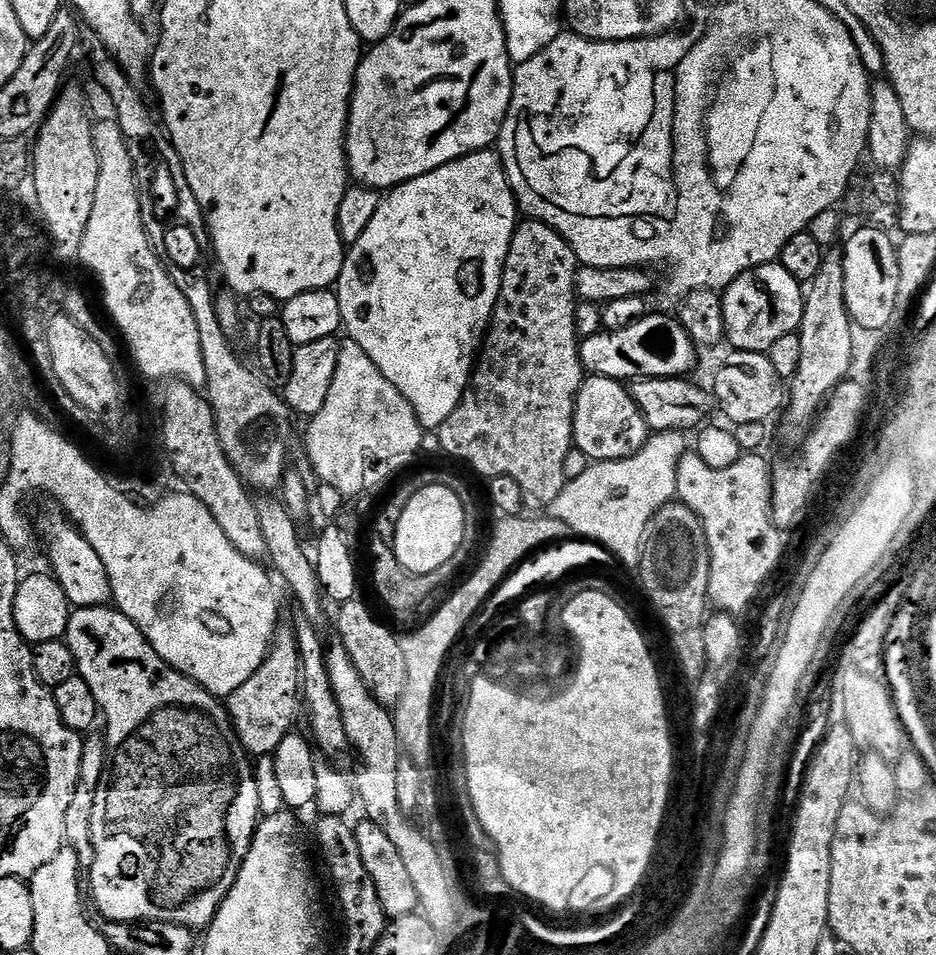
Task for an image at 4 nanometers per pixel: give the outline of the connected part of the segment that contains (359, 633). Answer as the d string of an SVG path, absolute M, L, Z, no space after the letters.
M348 600L337 609L338 638L350 654L362 682L366 682L371 696L382 707L392 710L399 704L406 690L406 658L400 644L401 639L374 616L362 600Z

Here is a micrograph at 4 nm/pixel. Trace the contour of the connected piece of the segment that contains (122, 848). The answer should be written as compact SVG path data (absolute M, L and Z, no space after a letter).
M115 607L75 609L68 617L66 643L76 659L77 673L84 679L86 686L94 690L94 698L100 707L103 723L108 723L108 732L106 731L108 760L104 763L104 773L94 794L94 810L90 818L92 831L90 852L92 848L93 854L96 855L92 860L92 900L108 922L144 920L140 922L181 924L184 928L193 930L207 929L212 919L216 917L220 904L228 896L229 888L234 886L242 862L252 845L256 825L262 819L254 764L250 754L240 745L240 740L236 737L228 709L198 682L194 682L177 668L171 668L157 654L152 643L144 637L140 627Z

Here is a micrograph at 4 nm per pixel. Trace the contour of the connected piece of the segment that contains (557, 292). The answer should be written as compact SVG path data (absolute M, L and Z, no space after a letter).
M525 219L517 223L516 233L512 236L508 257L504 263L504 273L502 274L502 286L500 287L500 297L496 303L496 309L492 312L492 322L488 326L488 331L482 341L482 347L478 353L478 359L472 370L472 379L468 382L468 389L462 394L454 414L442 422L438 430L440 436L440 448L448 456L453 456L456 460L461 460L464 464L469 464L476 472L481 472L484 478L494 476L505 476L514 478L518 486L522 486L522 498L524 507L528 510L548 510L551 509L554 498L565 486L564 471L566 470L566 454L573 450L572 427L574 426L574 406L576 405L576 395L586 379L584 364L580 360L581 337L576 335L576 306L578 297L576 294L576 269L578 261L574 250L566 241L554 231L549 224L542 220Z

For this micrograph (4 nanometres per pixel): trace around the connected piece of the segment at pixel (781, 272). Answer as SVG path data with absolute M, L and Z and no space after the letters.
M763 264L744 272L728 288L723 289L724 313L726 314L727 343L737 353L767 354L778 338L797 331L804 317L805 289L801 281L790 274L783 264Z

